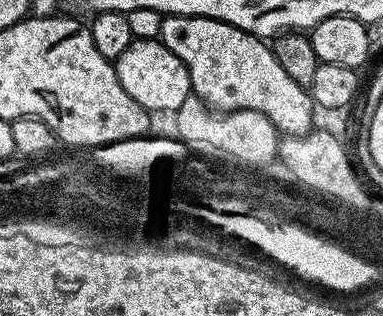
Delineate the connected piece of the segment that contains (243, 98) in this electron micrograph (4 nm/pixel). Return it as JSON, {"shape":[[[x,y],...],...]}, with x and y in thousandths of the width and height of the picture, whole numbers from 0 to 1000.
{"shape":[[[431,51],[415,127],[491,215],[501,294],[533,316],[546,345],[580,358],[608,358],[624,345],[674,351],[715,389],[715,402],[742,427],[791,427],[817,405],[812,351],[817,316],[807,285],[783,272],[747,231],[713,158],[676,117],[655,117],[642,98],[561,66],[546,54]]]}

